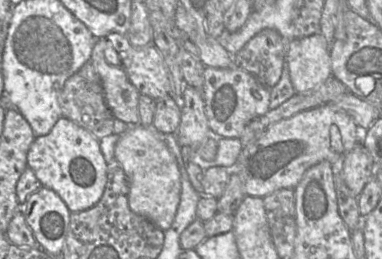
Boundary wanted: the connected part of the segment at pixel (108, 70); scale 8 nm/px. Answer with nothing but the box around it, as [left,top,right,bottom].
[90,39,140,126]

